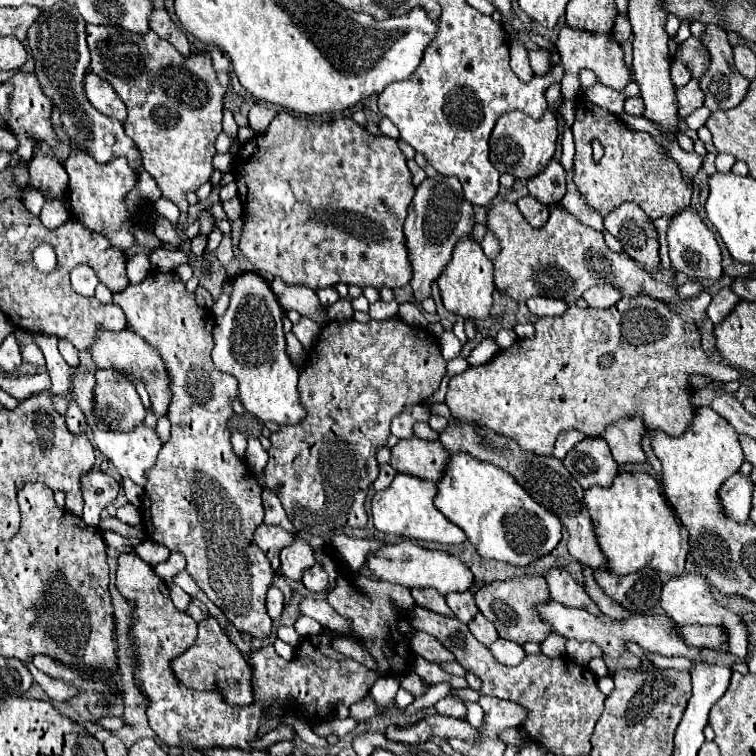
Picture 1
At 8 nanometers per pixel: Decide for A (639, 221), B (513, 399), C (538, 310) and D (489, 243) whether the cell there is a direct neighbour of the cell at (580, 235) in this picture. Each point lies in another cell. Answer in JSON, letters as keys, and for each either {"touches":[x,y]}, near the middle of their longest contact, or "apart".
{"A":{"touches":[633,259]},"B":{"touches":[652,297]},"C":{"touches":[548,297]},"D":{"touches":[498,241]}}

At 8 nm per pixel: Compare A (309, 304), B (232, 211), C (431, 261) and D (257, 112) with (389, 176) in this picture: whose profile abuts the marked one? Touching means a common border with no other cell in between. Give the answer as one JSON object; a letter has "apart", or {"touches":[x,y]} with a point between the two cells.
{"A":{"touches":[294,284]},"B":{"touches":[242,205]},"C":{"touches":[405,239]},"D":{"touches":[268,126]}}

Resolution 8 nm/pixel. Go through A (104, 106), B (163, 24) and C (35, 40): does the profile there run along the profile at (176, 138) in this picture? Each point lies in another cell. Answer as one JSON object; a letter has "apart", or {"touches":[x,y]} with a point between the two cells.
{"A":{"touches":[113,90]},"B":{"touches":[170,43]},"C":{"touches":[134,142]}}

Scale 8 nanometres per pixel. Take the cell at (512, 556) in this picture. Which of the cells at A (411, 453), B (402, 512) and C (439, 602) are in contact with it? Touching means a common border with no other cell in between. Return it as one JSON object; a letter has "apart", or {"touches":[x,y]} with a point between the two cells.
{"A":{"touches":[443,467]},"B":{"touches":[445,515]},"C":"apart"}

